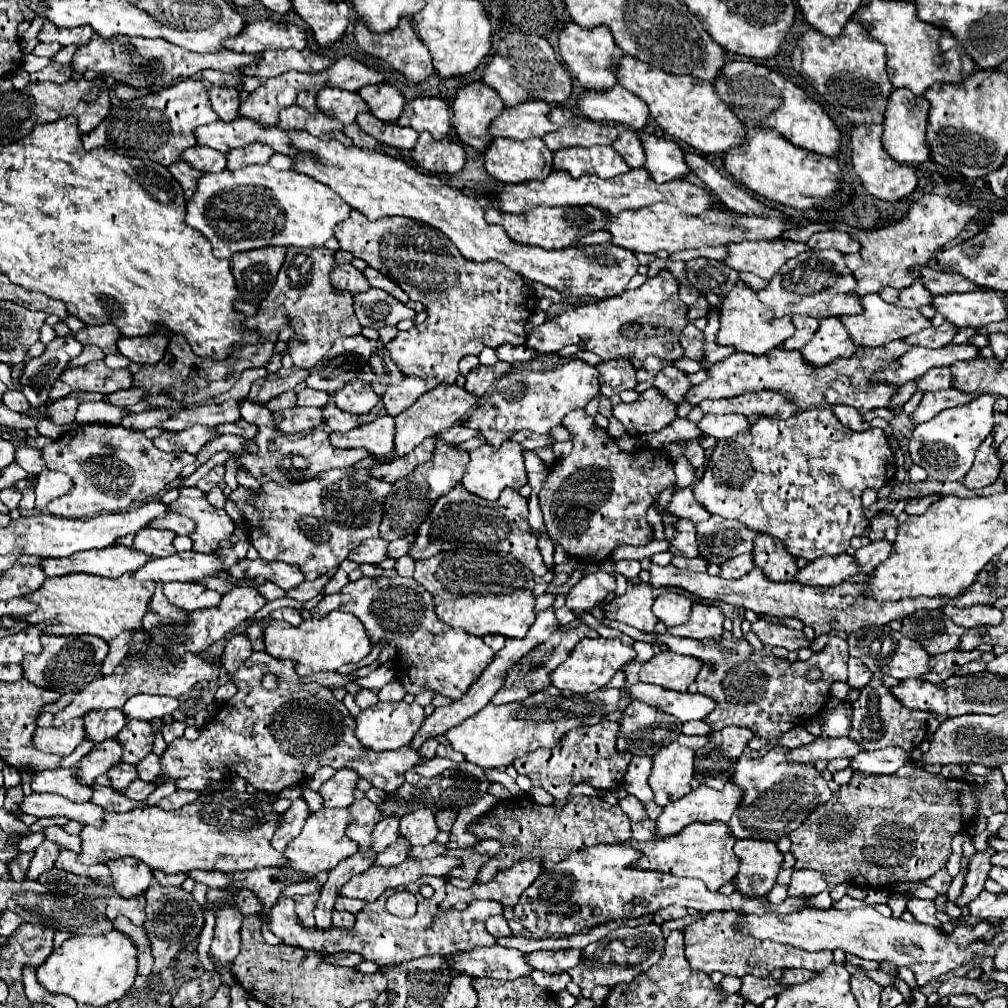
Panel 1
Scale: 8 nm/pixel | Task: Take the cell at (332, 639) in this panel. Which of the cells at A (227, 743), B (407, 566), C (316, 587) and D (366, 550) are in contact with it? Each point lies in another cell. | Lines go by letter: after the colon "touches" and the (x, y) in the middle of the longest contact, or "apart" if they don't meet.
A: touches (285, 658)
B: apart
C: apart
D: apart

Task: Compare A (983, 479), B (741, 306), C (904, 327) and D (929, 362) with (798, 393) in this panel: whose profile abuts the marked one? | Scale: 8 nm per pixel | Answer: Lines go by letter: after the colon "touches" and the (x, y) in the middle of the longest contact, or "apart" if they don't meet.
A: apart
B: touches (760, 353)
C: touches (881, 345)
D: touches (887, 365)

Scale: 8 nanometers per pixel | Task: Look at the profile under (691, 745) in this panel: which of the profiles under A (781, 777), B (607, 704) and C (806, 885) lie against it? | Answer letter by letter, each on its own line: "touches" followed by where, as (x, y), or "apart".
A: apart
B: apart
C: apart

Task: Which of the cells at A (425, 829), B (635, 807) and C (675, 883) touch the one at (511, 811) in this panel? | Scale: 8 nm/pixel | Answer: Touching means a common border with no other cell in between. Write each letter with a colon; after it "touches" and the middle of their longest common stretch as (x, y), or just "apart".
A: apart
B: touches (625, 813)
C: touches (588, 847)

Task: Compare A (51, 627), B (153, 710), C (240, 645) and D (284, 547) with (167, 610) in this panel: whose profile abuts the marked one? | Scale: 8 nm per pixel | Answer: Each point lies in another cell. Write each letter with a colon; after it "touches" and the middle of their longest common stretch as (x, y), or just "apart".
A: touches (148, 606)
B: apart
C: apart
D: apart

